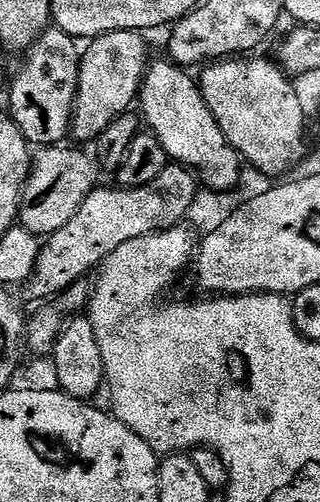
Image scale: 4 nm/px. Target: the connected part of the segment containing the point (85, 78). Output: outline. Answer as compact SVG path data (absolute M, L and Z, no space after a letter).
M116 31L103 37L95 37L85 46L84 52L80 57L78 66L78 94L74 100L74 119L72 122L73 140L97 142L109 125L123 113L131 112L136 98L139 96L142 88L142 79L148 68L146 61L146 41L141 32L133 33L132 31Z

